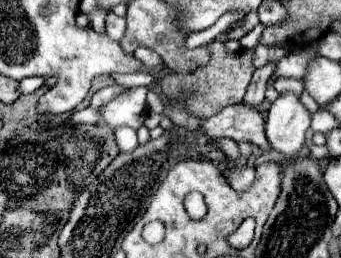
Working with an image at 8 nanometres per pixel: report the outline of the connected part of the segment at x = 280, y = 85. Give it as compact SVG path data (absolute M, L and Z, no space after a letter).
M282 78L274 82L274 88L278 93L283 93L284 90L304 90L303 81L294 78Z

